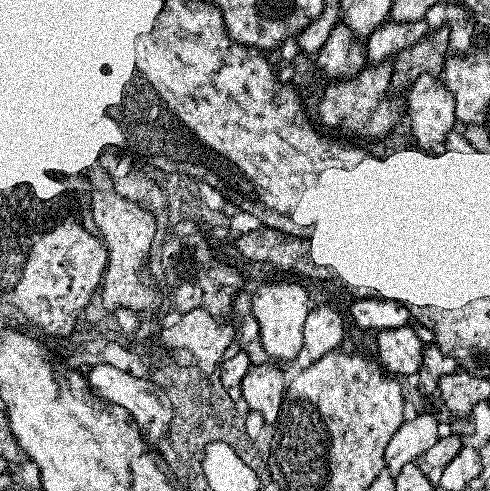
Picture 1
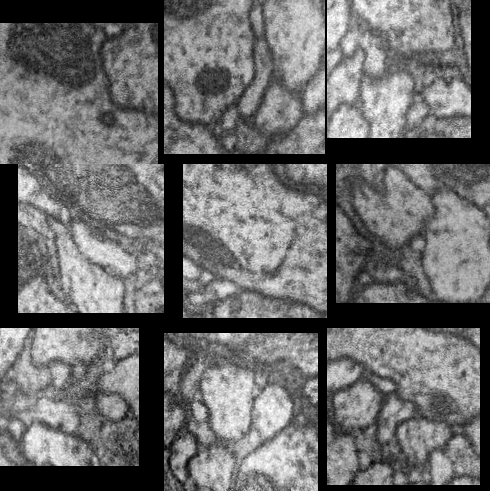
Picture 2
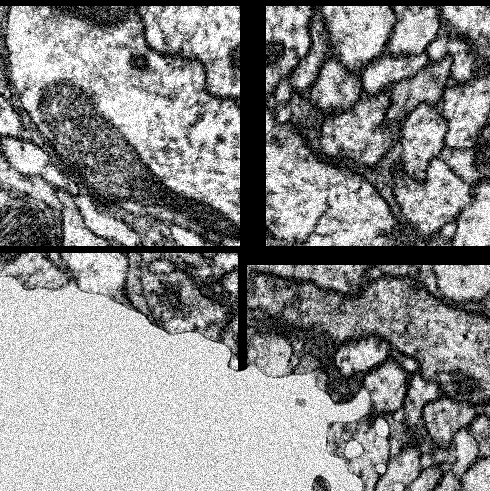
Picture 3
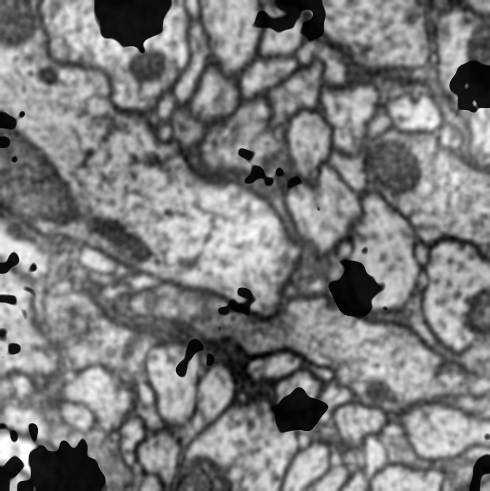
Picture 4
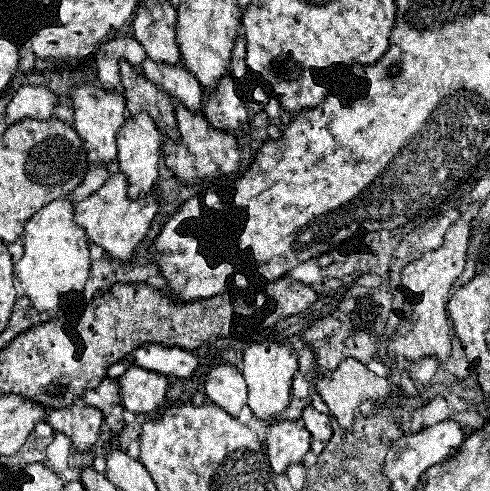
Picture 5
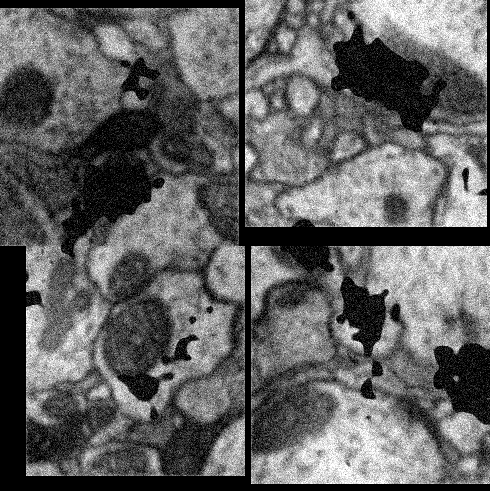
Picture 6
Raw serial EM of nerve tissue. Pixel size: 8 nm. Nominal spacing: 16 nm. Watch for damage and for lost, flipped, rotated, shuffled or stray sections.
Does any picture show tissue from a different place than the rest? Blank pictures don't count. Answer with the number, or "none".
6

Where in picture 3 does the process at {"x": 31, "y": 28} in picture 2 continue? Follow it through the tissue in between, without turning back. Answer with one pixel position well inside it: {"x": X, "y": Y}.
{"x": 131, "y": 125}

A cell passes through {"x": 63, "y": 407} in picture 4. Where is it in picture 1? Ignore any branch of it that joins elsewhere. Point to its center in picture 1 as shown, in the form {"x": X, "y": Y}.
{"x": 183, "y": 358}

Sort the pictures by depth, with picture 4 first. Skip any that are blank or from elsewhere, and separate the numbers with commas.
4, 2, 3, 1, 5

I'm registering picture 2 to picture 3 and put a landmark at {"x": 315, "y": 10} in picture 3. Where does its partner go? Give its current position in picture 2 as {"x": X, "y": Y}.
{"x": 259, "y": 38}

